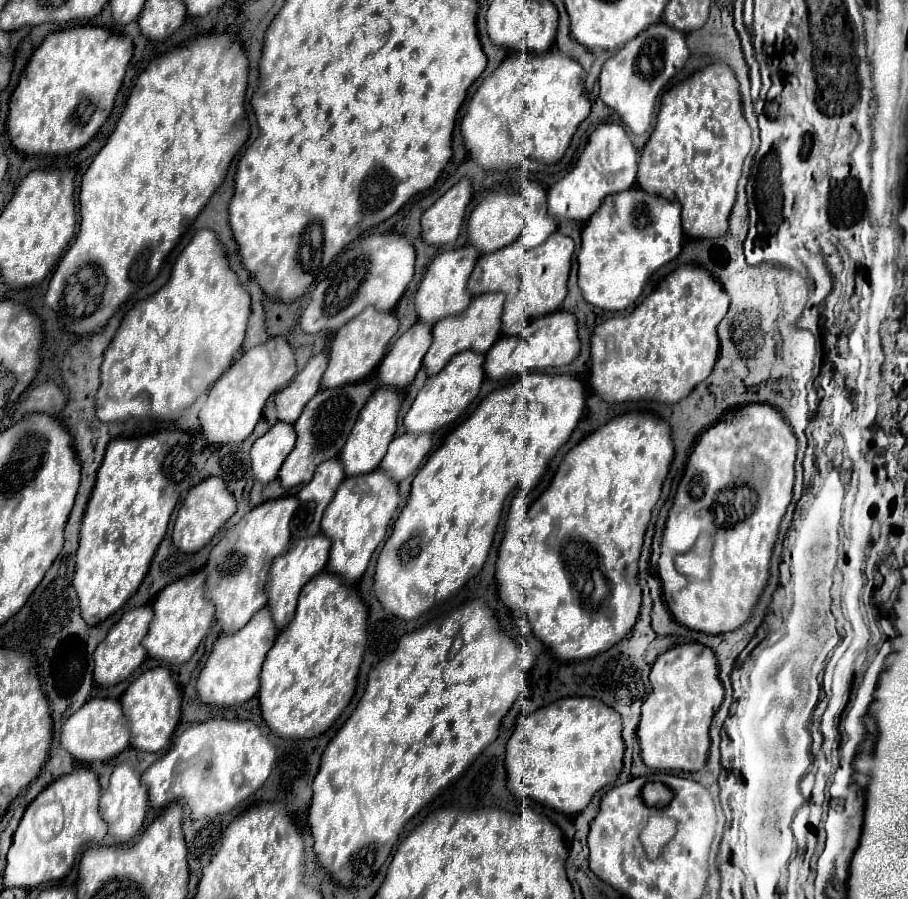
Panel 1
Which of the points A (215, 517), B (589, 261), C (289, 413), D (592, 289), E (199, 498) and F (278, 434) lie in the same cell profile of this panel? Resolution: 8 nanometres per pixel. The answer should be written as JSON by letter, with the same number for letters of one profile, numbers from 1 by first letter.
{"A":1,"B":2,"C":3,"D":2,"E":1,"F":4}

